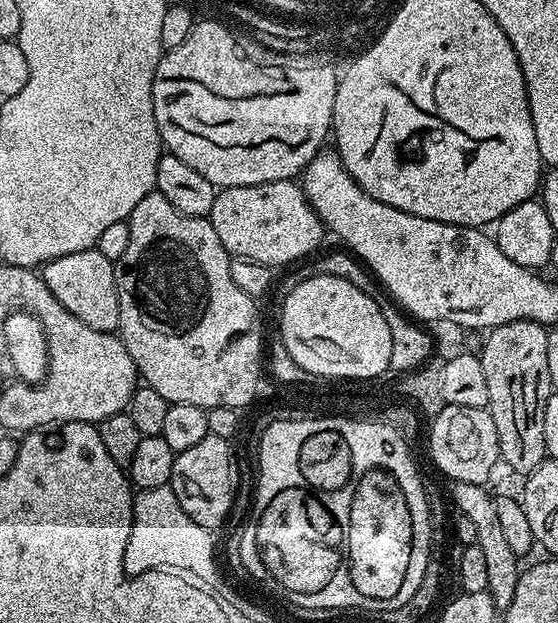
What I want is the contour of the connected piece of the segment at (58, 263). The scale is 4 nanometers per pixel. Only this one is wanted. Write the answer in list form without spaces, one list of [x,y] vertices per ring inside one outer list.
[[[91,249],[56,257],[41,268],[40,274],[48,289],[52,289],[52,297],[56,297],[56,301],[60,301],[60,305],[64,305],[68,313],[72,313],[92,329],[114,333],[117,332],[120,321],[115,266],[115,260],[104,257],[104,253],[97,249]]]

